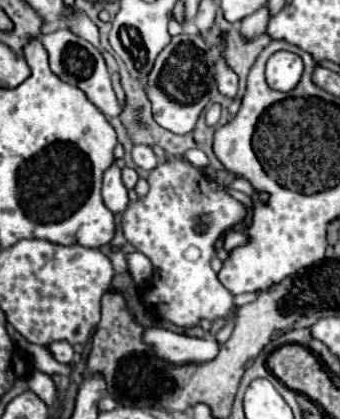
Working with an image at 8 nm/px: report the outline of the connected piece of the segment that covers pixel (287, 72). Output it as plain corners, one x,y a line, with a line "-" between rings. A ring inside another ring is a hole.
279,50
267,60
265,78
273,90
289,92
297,86
301,72
303,72
303,60
293,52

